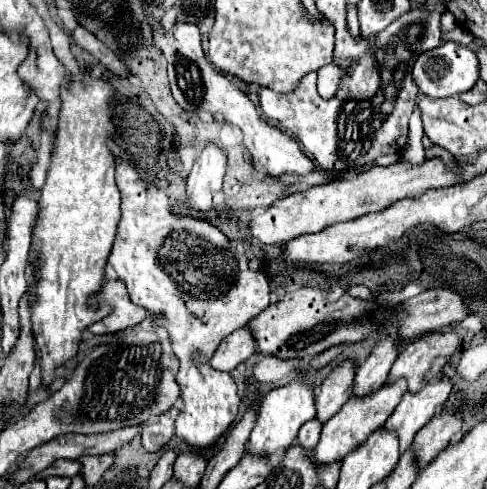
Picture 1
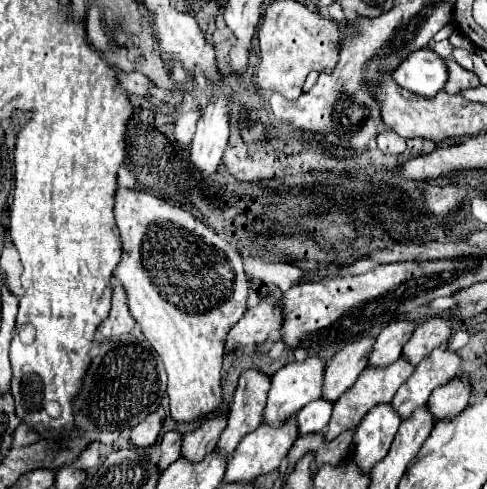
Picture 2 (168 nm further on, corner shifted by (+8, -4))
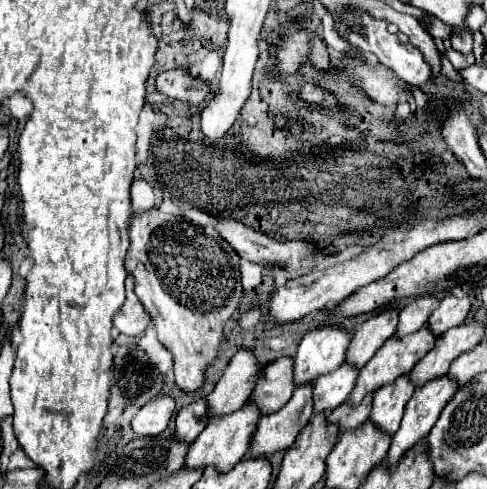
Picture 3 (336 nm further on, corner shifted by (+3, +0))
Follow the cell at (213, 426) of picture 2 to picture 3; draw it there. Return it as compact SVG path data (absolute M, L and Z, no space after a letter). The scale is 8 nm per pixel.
M241 349L227 365L213 393L207 397L207 417L215 419L241 409L241 403L249 399L259 373L261 365L253 353Z

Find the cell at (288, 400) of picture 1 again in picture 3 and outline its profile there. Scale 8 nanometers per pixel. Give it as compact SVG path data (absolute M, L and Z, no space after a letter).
M323 325L309 331L293 357L293 383L295 387L311 385L317 377L327 375L341 367L349 347L349 333L343 325Z

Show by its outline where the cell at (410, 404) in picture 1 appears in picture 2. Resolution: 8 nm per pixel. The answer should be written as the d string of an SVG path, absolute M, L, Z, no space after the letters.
M436 347L436 351L432 351L432 355L424 357L418 363L412 377L394 395L392 405L398 411L398 415L402 419L406 419L406 417L410 417L410 413L416 407L426 405L432 391L436 387L448 383L448 379L452 379L460 371L460 365L462 365L462 361L452 349Z

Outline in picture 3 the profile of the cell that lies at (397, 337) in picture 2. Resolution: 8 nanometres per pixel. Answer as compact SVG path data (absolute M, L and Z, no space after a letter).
M413 299L401 313L399 313L399 325L397 325L397 331L395 331L395 337L405 337L405 335L411 335L415 331L419 331L429 315L437 309L437 299Z

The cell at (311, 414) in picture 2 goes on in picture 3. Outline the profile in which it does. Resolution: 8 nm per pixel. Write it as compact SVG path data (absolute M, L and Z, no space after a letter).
M343 363L337 371L317 379L317 383L313 383L313 413L325 415L343 405L347 395L355 387L357 375L359 371Z

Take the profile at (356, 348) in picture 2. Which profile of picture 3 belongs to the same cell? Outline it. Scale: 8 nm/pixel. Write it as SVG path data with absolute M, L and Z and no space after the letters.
M383 309L381 313L369 317L351 337L345 363L361 369L373 355L375 351L393 335L397 329L397 309Z

